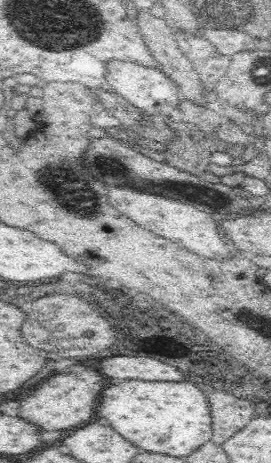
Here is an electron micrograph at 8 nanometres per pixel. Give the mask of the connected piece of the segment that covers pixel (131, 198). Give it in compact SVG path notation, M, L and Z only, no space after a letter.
M108 187L108 203L116 211L122 211L136 225L140 225L140 227L156 233L168 241L182 245L184 249L188 249L200 257L223 259L228 255L234 255L234 253L230 253L232 248L222 241L220 233L216 229L218 218L213 218L211 214L196 209L188 202L182 203L174 198L148 193L140 189Z

